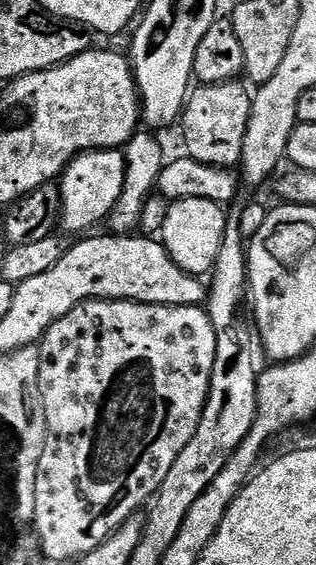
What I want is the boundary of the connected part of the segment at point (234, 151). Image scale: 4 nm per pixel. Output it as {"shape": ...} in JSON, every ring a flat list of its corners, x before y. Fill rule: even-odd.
{"shape":[[242,81,222,82,212,86,196,85,190,91,181,115,185,154,201,164,238,167,241,148,245,144,245,128,249,128,252,91]]}

